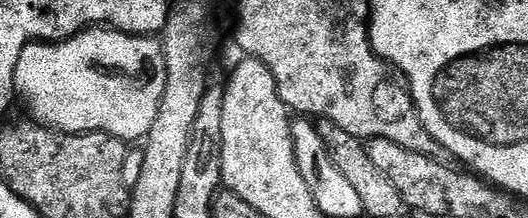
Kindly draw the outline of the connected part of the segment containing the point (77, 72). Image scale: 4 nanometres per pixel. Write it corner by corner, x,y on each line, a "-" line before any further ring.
90,27
84,33
76,33
75,36
67,38
65,41
55,41
46,43
35,41
24,51
17,64
16,80
21,80
21,93
25,96
25,101
29,104
29,109
33,112
32,120
46,127
52,127
63,133
110,133
113,137
118,137
120,141
126,143
137,143
148,137
151,127
157,118
157,112
161,106
161,100
165,94
165,74
167,72
164,64
153,62
152,53
159,49
159,45
153,39
146,39
144,36
135,33
122,33
120,29
112,27

